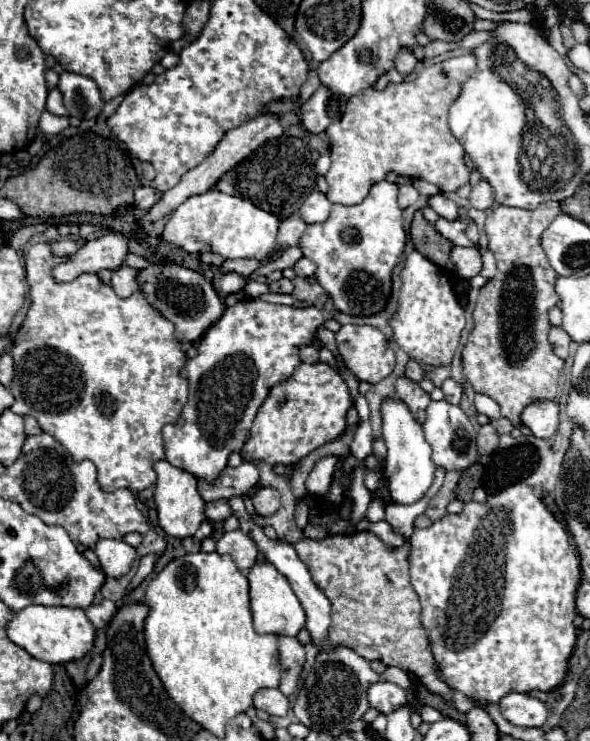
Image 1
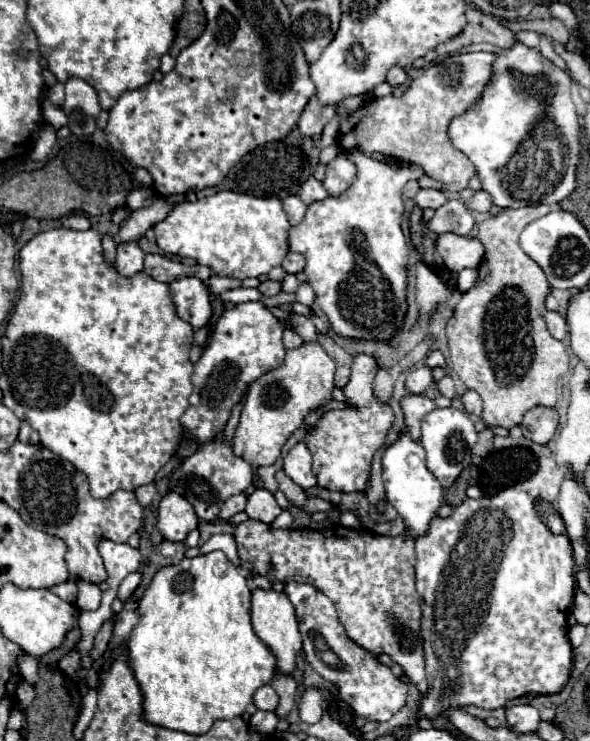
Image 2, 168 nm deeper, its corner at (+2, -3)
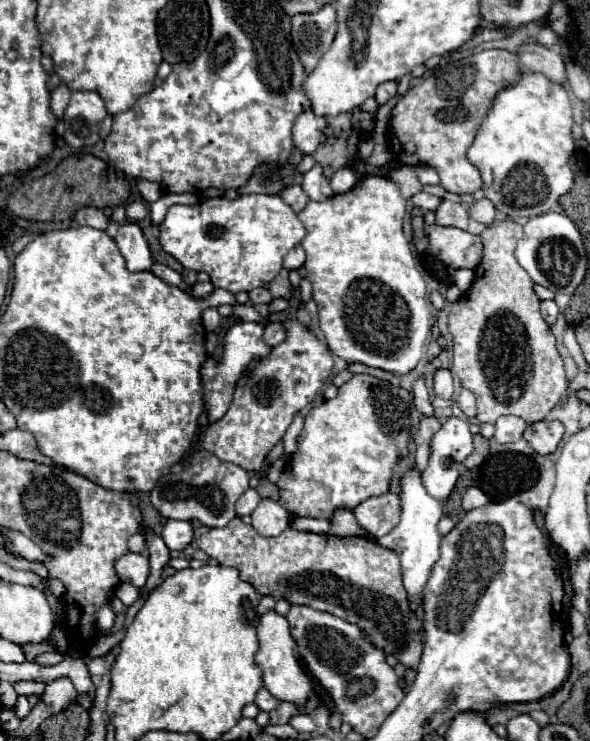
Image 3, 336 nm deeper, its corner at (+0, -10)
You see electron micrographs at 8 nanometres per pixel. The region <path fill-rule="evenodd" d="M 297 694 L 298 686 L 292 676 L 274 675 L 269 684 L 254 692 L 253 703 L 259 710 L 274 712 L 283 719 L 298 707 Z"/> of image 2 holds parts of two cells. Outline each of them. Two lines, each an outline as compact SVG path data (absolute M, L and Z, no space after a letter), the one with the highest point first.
M274 675L269 683L274 688L276 695L279 696L279 704L274 710L274 714L279 716L279 719L283 719L295 707L298 707L298 701L295 700L295 696L298 694L298 686L292 676Z
M270 683L265 684L254 692L253 703L259 710L274 712L279 704L279 696L276 695Z

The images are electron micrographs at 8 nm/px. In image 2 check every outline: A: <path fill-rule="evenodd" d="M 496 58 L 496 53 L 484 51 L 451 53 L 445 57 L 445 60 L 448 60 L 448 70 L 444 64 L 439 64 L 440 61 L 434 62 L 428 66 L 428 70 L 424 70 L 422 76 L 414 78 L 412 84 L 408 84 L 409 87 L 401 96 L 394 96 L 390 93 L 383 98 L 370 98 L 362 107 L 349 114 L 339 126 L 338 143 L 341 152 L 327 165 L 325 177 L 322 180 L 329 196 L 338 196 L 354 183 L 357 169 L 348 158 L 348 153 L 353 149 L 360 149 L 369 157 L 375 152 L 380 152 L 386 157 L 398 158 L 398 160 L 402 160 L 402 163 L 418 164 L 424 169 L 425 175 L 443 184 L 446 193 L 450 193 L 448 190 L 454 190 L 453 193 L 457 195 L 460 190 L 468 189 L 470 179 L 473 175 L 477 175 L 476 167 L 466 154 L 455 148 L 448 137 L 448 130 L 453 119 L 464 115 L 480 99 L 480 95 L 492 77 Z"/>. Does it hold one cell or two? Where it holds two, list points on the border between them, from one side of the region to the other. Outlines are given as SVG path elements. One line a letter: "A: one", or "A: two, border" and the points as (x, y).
A: one

